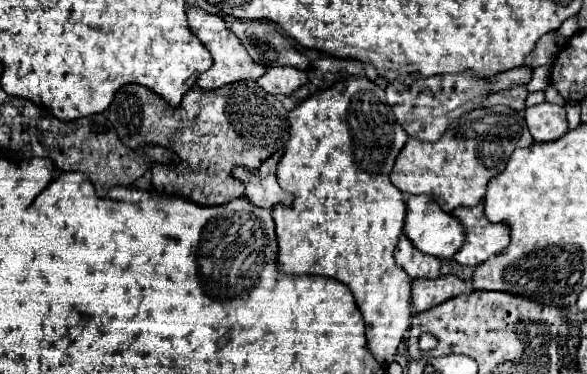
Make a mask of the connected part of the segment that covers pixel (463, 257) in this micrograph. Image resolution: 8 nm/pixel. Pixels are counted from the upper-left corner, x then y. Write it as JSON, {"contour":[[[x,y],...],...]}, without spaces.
{"contour":[[[482,203],[474,209],[454,209],[452,217],[456,217],[466,229],[466,241],[462,249],[452,257],[460,265],[476,267],[488,257],[500,253],[510,241],[506,225],[490,225],[486,221]]]}

